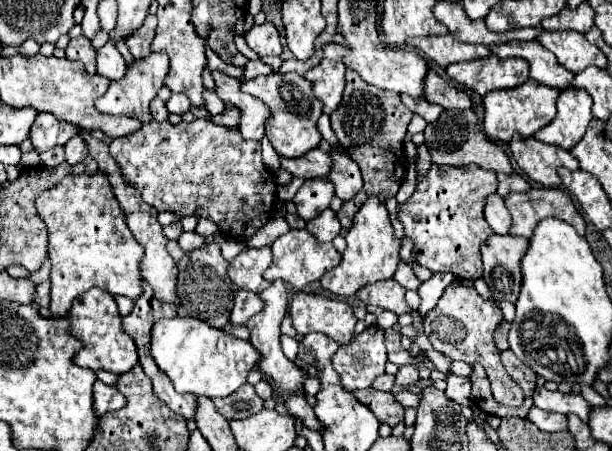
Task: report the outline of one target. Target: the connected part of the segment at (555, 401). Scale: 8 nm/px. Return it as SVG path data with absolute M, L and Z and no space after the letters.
M543 386L535 390L533 402L537 408L543 408L547 412L559 412L559 414L577 414L583 422L589 422L591 406L581 394L563 394L559 390L549 392Z

